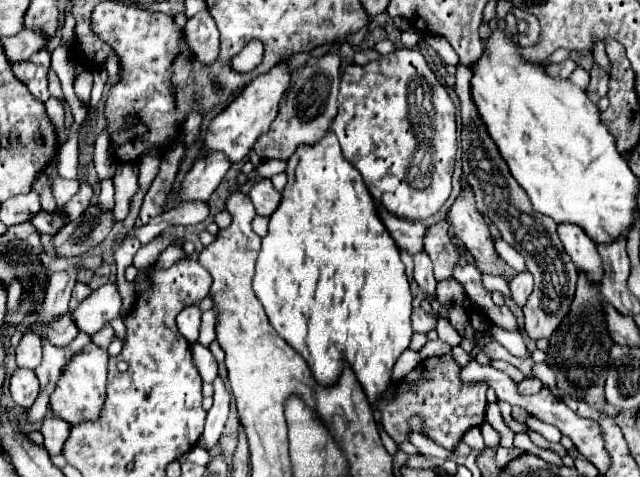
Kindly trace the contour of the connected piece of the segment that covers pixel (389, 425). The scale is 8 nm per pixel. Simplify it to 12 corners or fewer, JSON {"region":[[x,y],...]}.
{"region":[[452,355],[424,359],[384,401],[396,441],[408,417],[452,451],[484,423],[486,385],[462,385]]}

